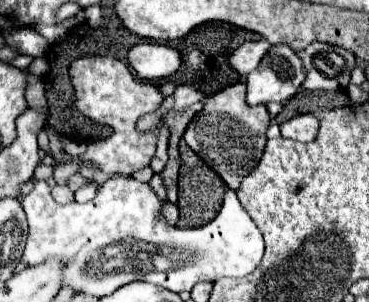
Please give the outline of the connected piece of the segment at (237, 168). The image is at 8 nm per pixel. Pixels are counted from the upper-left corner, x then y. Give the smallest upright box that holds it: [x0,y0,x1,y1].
[185,82,269,190]

